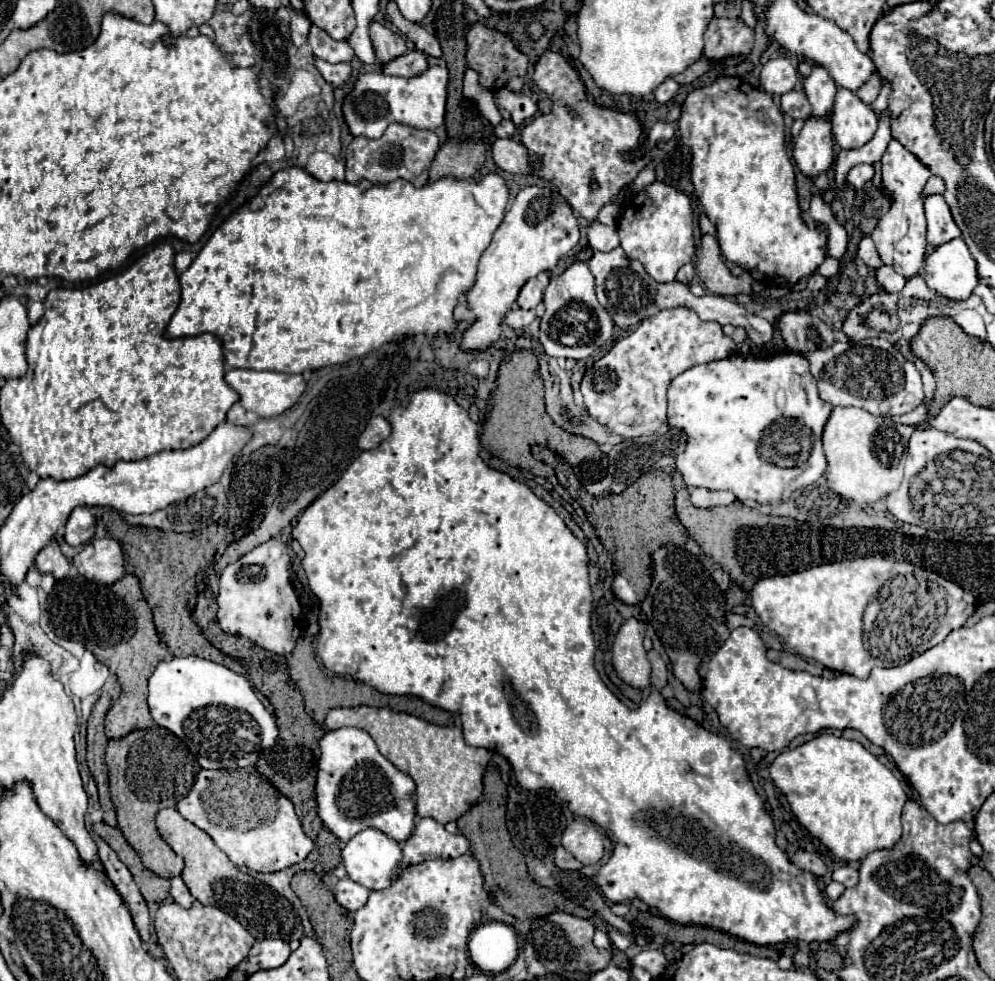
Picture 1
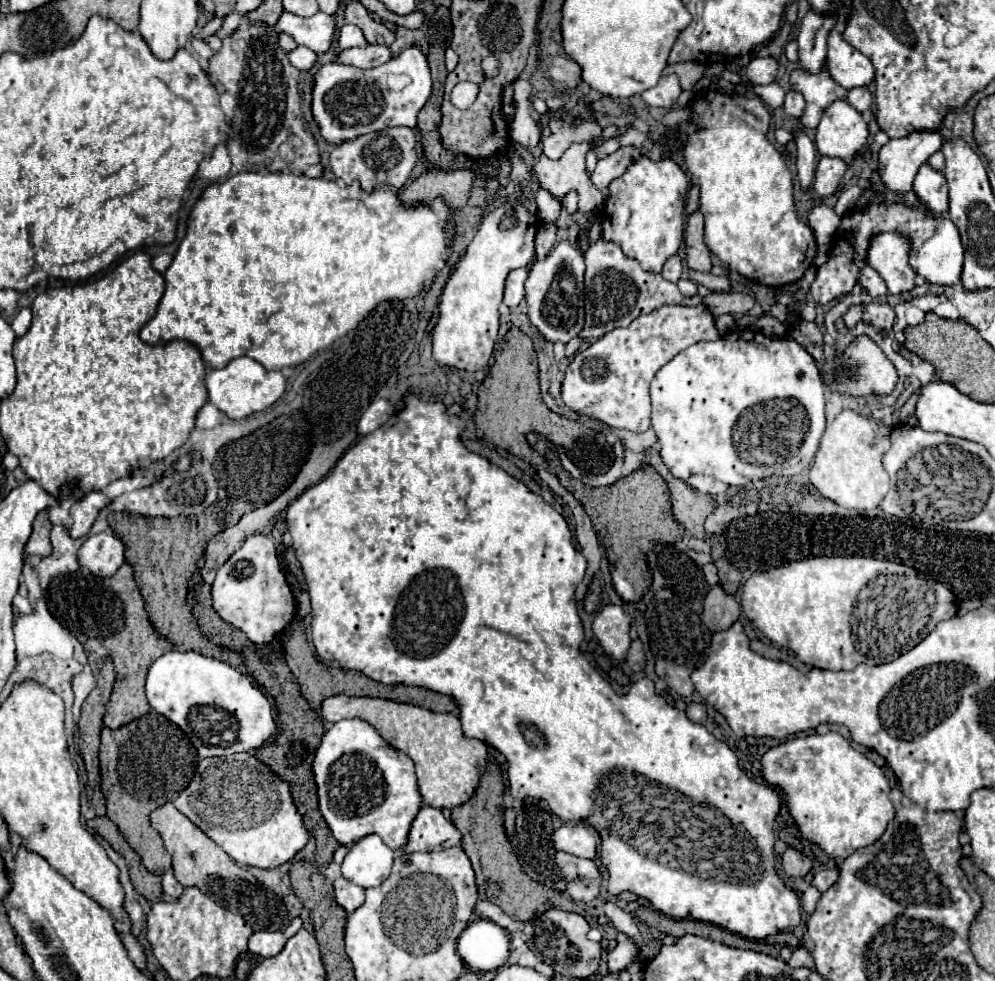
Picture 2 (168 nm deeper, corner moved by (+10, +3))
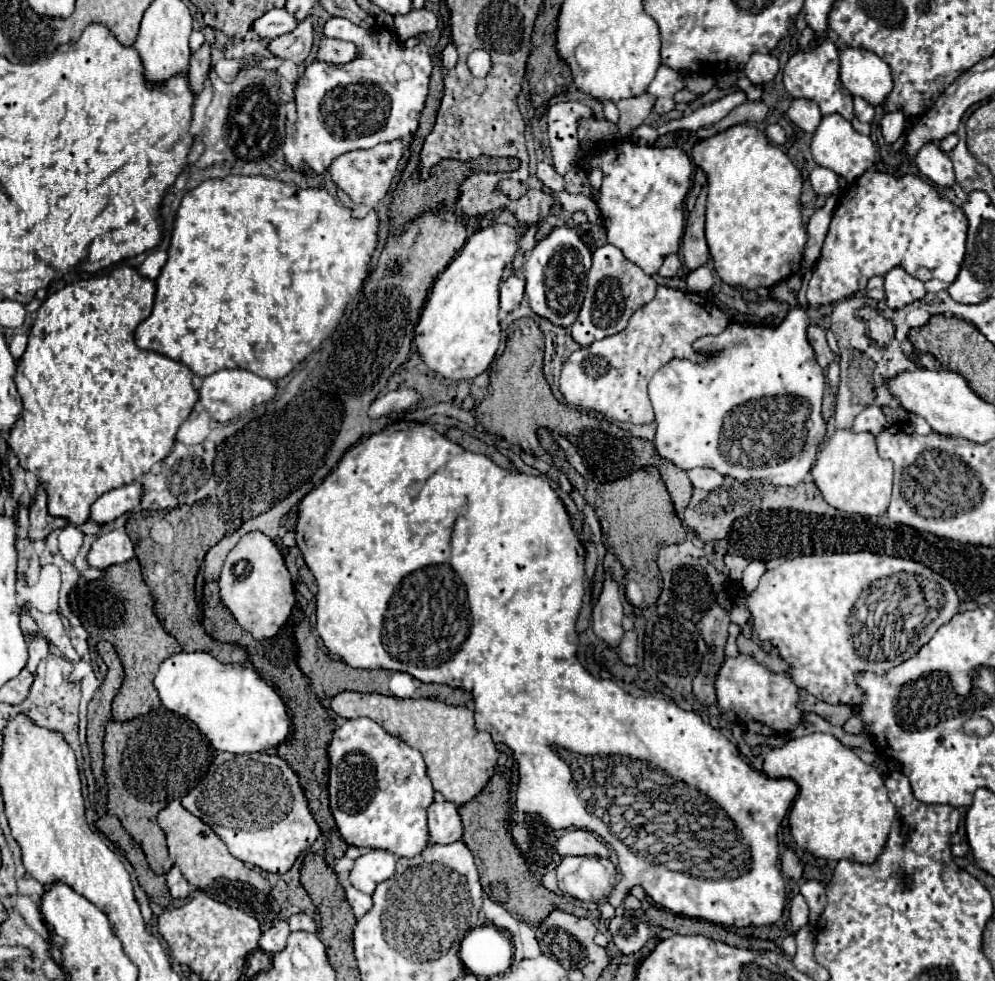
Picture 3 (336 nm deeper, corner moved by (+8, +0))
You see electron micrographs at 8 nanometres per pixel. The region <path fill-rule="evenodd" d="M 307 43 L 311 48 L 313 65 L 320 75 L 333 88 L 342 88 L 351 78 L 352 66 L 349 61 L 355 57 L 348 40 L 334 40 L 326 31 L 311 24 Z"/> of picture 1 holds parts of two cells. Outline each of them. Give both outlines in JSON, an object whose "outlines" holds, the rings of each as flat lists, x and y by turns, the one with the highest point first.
{"outlines":[[[311,24,308,32,308,42,312,56,324,59,328,63,352,61,355,53,348,40,334,40,326,31]],[[312,56,313,65,320,72,320,75,331,84,333,88,342,88,346,82,351,78,352,66,349,62,342,63,328,63,324,59]]]}

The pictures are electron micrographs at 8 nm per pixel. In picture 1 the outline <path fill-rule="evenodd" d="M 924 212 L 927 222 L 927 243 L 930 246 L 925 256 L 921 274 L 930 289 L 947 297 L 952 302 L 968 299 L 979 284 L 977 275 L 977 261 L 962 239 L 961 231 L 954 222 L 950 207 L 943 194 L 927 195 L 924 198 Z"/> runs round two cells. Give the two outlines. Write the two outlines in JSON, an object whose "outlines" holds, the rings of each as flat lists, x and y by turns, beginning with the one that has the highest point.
{"outlines":[[[943,194,927,195,923,205,927,222,927,243,930,248,941,246,950,239,961,236]],[[958,236,941,246,930,248,925,256,925,262,921,274,930,289,947,297,952,302,968,299,979,284,977,275,977,261,968,249,968,245,962,236]]]}

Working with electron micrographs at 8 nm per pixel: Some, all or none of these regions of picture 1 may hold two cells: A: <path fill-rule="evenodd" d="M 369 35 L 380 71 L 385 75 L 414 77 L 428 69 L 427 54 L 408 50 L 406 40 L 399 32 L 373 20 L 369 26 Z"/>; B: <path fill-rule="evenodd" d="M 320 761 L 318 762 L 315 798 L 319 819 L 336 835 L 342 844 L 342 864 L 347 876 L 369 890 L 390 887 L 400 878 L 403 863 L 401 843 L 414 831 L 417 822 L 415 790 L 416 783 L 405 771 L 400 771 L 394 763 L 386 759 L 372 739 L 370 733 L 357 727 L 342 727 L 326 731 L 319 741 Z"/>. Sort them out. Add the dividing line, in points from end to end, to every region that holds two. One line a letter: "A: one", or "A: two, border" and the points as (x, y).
A: two, border (408, 50), (394, 56), (380, 65)
B: two, border (400, 844), (381, 830), (370, 827), (360, 830), (342, 845)

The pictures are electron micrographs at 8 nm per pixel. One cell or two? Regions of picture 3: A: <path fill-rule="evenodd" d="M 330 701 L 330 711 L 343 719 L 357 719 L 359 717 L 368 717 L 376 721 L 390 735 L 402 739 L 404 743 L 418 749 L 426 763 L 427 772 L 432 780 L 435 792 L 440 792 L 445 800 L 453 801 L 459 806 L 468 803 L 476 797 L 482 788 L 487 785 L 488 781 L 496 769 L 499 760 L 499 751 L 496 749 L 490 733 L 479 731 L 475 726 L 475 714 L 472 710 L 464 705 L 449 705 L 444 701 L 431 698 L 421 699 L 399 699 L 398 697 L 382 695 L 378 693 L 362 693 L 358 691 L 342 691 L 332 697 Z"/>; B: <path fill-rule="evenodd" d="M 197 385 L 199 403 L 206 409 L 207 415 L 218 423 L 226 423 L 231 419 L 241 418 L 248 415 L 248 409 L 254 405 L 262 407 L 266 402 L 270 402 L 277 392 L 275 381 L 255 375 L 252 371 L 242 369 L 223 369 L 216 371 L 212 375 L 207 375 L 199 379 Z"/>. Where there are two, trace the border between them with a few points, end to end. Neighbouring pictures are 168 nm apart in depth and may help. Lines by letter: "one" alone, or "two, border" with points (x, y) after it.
A: one
B: one

